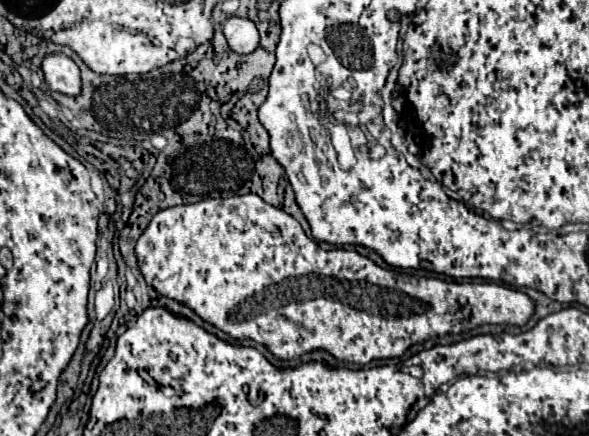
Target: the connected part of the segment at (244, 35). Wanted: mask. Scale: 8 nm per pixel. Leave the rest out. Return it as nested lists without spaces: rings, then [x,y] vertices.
[[[228,17],[224,27],[224,35],[228,39],[228,45],[236,53],[252,53],[258,47],[258,29],[250,19],[242,17]]]

